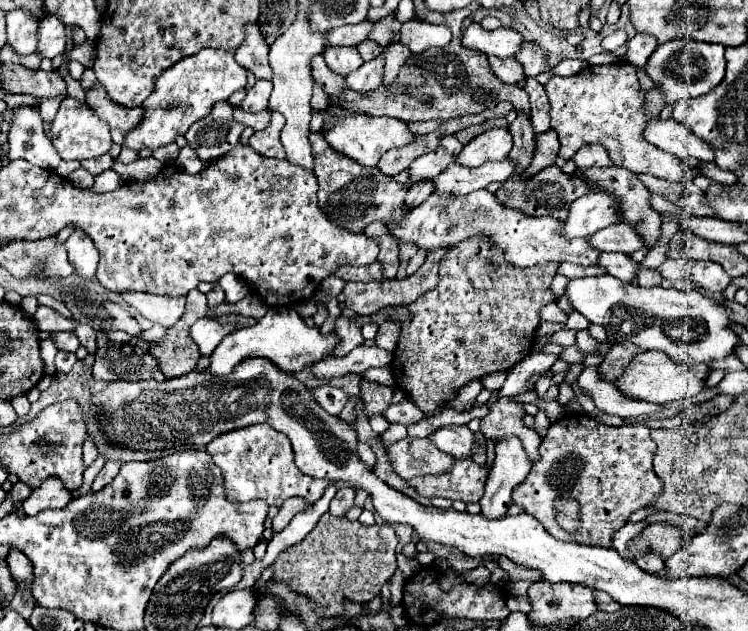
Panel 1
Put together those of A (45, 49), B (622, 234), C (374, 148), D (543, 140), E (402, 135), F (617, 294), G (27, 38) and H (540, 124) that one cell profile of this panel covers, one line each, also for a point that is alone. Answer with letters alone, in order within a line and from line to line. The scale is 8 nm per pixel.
A
B
C E
D
F
G
H

